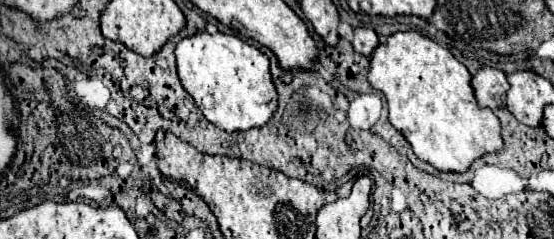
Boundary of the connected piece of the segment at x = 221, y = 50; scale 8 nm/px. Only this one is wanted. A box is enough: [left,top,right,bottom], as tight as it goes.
[175,32,277,132]

